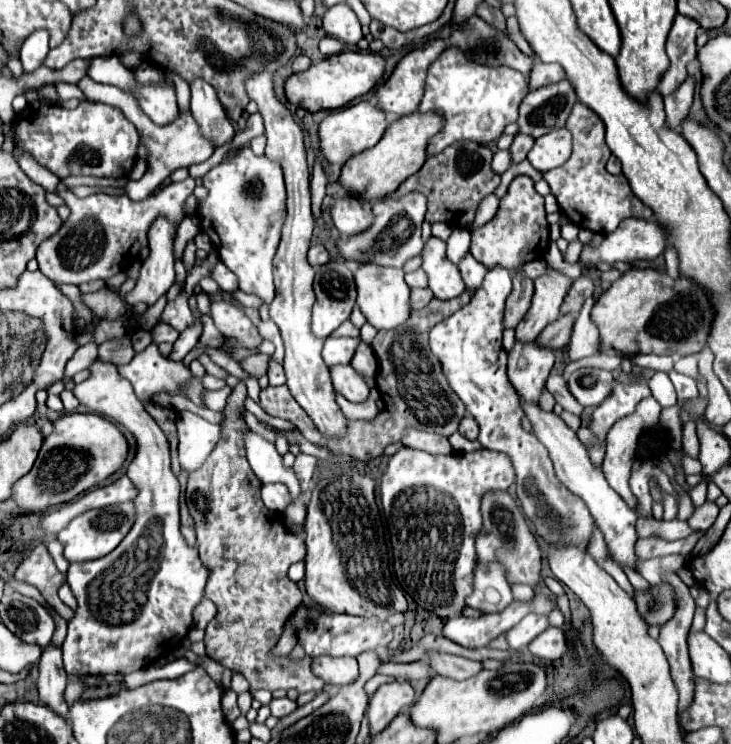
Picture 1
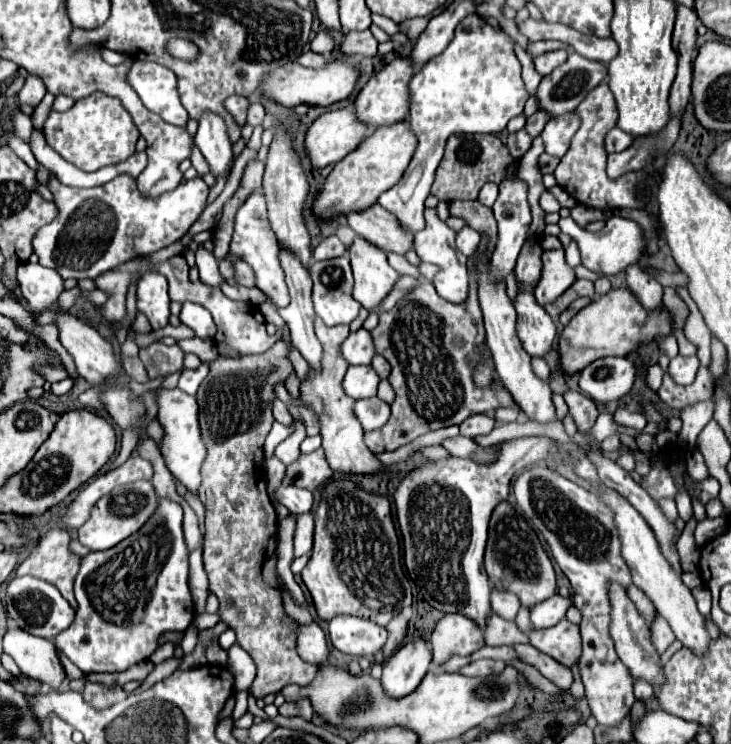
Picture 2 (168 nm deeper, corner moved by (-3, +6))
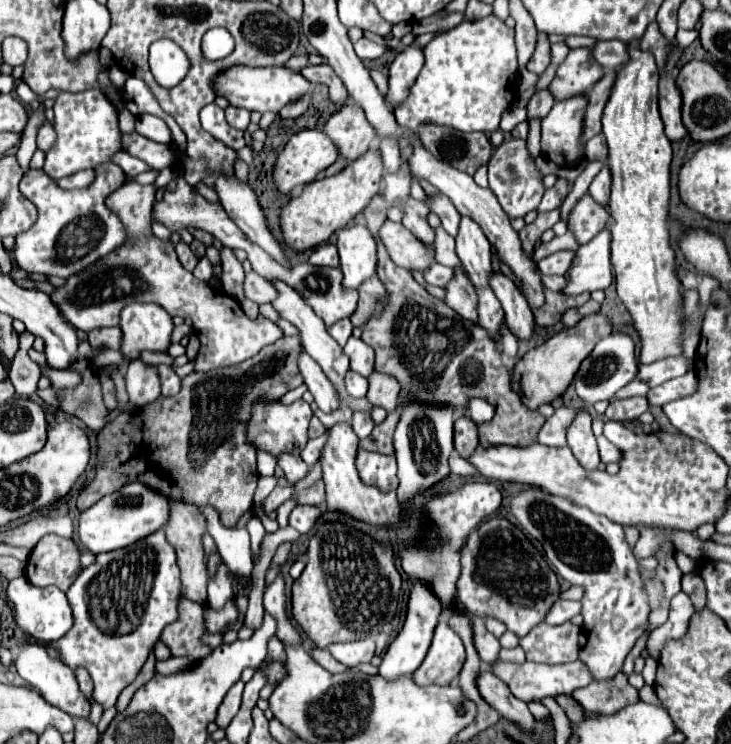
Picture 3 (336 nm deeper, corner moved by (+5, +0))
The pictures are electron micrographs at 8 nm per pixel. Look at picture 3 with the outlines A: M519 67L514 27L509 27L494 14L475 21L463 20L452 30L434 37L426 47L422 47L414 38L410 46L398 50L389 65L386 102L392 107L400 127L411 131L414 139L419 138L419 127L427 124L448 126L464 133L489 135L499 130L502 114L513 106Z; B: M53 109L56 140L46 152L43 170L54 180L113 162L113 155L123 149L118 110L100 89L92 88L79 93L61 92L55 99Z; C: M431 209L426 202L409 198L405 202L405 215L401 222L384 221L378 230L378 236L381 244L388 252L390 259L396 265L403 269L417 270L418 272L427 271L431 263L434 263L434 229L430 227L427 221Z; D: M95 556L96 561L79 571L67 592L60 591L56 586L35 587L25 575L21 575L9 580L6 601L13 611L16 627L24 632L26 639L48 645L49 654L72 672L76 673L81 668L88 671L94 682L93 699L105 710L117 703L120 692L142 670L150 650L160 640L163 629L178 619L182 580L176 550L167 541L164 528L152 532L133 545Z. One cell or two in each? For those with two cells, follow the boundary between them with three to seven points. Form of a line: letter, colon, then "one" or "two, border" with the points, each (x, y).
A: two, border (424, 47), (423, 64), (409, 88), (408, 94), (392, 107)
B: one
C: two, border (400, 222), (427, 248), (433, 251)
D: two, border (65, 592), (73, 622), (65, 633), (55, 641), (47, 644)

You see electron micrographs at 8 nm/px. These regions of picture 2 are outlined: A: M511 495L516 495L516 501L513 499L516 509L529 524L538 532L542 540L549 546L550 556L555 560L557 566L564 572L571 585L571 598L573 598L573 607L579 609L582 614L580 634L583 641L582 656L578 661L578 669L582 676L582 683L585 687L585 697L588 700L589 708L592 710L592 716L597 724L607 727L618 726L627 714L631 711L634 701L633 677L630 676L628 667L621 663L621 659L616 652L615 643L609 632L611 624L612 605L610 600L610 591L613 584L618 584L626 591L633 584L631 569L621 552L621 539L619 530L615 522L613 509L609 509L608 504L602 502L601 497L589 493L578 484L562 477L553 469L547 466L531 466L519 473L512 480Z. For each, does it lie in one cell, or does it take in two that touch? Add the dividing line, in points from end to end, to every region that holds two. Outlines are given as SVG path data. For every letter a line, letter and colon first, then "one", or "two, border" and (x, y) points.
A: one

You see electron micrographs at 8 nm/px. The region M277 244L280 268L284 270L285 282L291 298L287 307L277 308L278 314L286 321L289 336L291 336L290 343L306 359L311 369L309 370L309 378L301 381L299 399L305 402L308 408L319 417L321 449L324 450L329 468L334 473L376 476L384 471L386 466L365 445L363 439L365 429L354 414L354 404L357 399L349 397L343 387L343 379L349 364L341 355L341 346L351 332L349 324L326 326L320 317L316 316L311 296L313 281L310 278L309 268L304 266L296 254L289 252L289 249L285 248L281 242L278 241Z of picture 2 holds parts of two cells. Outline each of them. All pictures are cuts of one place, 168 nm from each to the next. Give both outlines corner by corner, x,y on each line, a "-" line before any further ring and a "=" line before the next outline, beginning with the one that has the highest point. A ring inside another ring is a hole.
281,242
278,244
278,258
280,268
284,270
285,282
288,287
291,301
285,308
277,308
278,314
286,321
287,329
289,329
289,336
291,336
291,344
296,347
296,350
301,353
302,357
306,359
306,362
310,366
311,370
320,372
321,359
323,354
323,347
320,341
317,339
317,335
314,330
315,316
313,301
312,301
312,288
313,281
310,278
309,268
304,266
303,262
296,257
295,253
289,252
288,248
285,248
=
315,316
314,330
323,347
321,370
320,372
309,370
309,378
301,381
301,396
299,399
305,402
308,408
319,417
321,449
324,450
329,468
334,473
376,476
376,474
384,471
386,466
365,445
363,439
365,429
363,429
360,420
354,414
354,404
356,404
357,399
349,397
344,392
343,387
343,379
349,364
341,355
341,346
351,332
349,331
349,324
326,326
320,317

